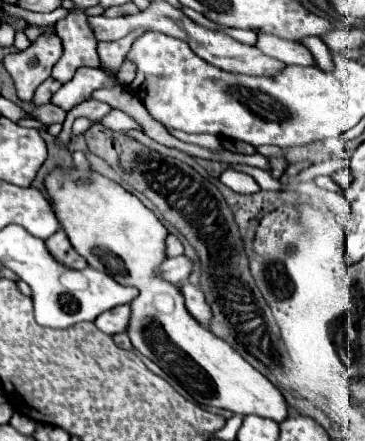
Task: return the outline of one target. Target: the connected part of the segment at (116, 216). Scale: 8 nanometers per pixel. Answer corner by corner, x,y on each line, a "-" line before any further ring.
60,169
50,173
44,185
62,229
88,265
110,275
120,285
130,285
140,291
138,297
130,301
132,313
126,329
138,353
160,365
166,375
176,379
200,405
228,409
238,415
260,415
276,423
286,419
288,407
282,393
228,347
228,343
196,323
184,307
178,285
160,277
158,267
168,259
164,251
168,229
138,197
102,175
92,175
92,183
82,185
76,183
72,171

